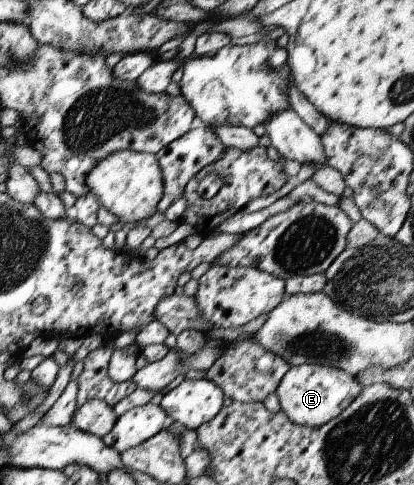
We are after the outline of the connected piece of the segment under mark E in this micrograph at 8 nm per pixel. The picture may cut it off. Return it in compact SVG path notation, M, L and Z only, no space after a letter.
M298 365L291 367L283 376L277 389L282 411L294 424L319 427L336 418L355 401L361 393L361 387L355 377L346 371L324 365Z

